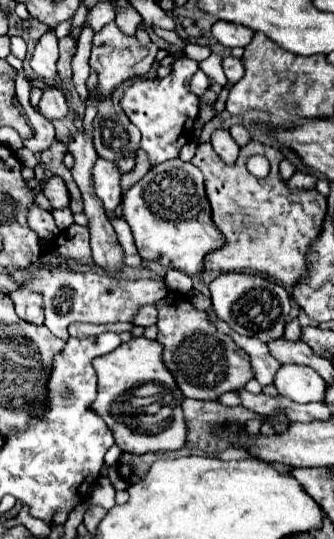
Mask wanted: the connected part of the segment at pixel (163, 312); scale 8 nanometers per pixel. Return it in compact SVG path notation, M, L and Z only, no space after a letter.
M167 292L155 306L159 310L157 342L163 346L163 362L187 398L215 400L233 388L243 388L251 378L255 378L247 352L239 350L227 334L215 330L207 310L197 310L187 296L177 292Z

